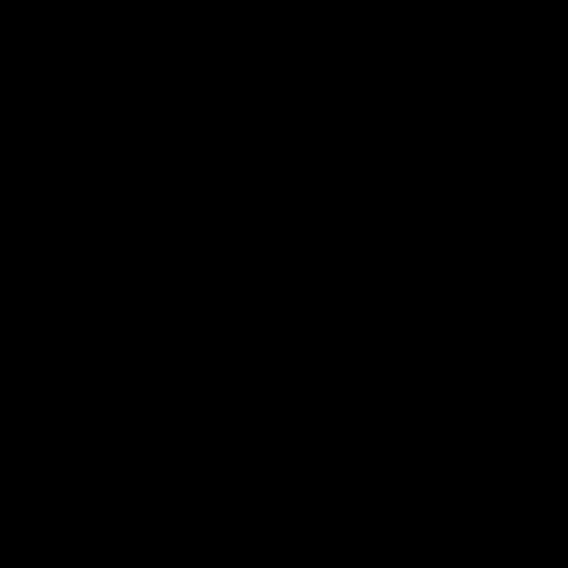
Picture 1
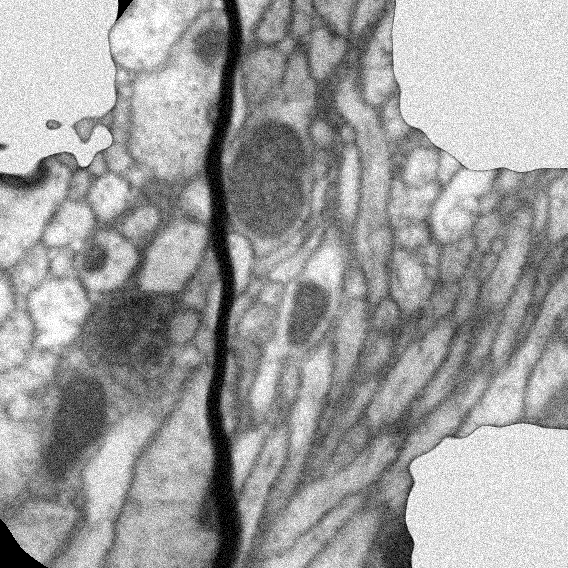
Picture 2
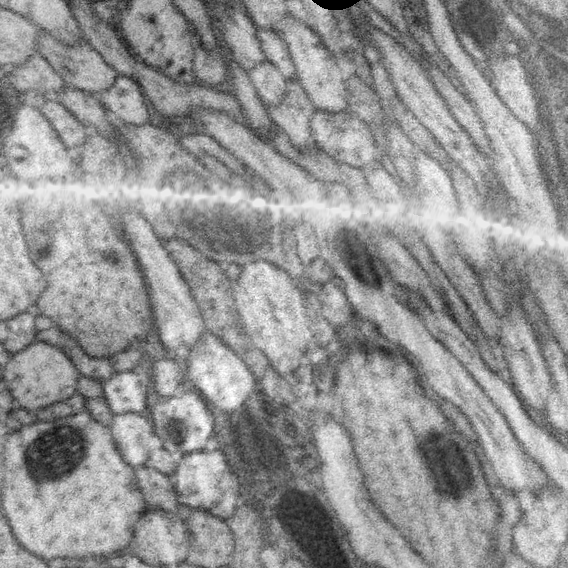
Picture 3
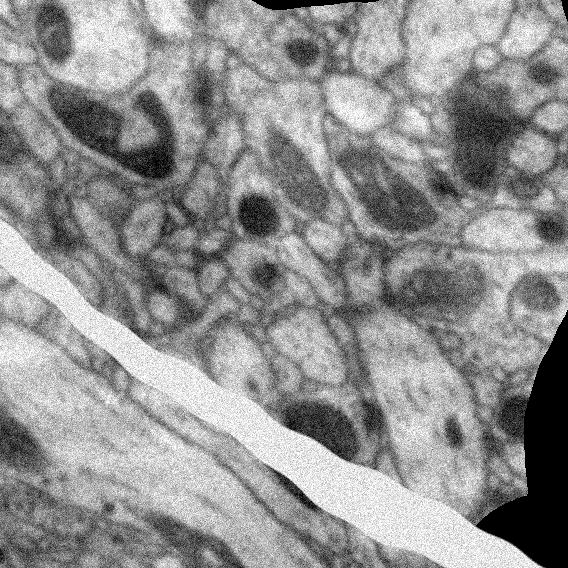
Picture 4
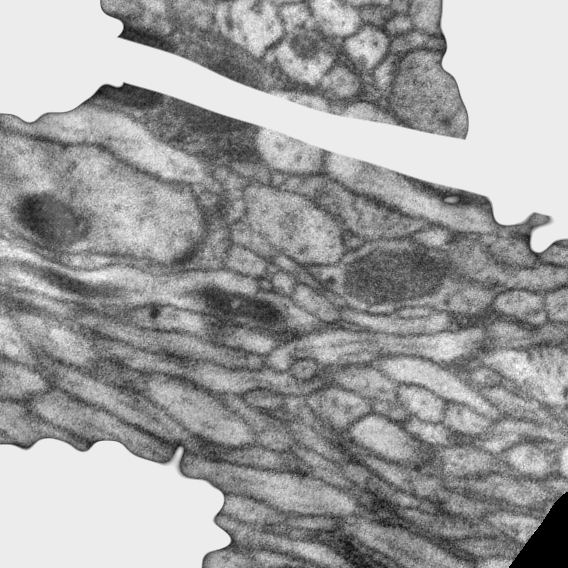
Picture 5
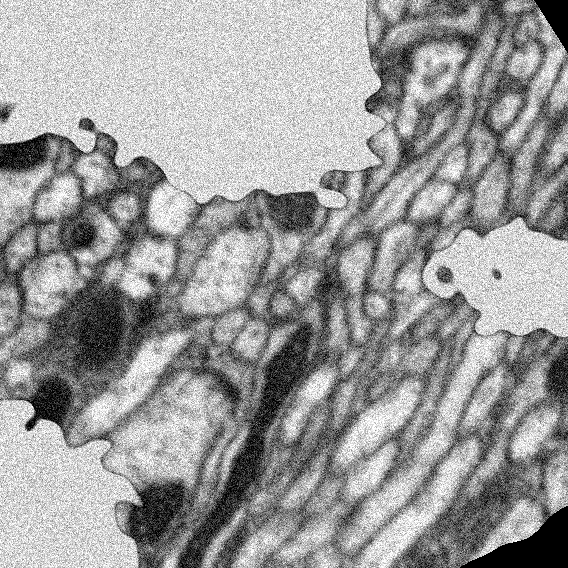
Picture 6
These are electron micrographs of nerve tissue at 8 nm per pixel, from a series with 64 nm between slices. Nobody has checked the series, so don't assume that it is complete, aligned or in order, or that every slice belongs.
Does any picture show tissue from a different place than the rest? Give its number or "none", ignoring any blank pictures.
4

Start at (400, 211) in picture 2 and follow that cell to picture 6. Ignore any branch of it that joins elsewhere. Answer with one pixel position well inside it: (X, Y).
(397, 241)

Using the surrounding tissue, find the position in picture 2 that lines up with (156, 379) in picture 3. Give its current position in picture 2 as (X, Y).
(136, 214)

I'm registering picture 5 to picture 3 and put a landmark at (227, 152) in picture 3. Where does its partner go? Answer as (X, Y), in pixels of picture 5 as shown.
(419, 331)

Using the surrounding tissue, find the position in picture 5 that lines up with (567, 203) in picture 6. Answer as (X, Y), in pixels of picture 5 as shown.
(443, 536)

